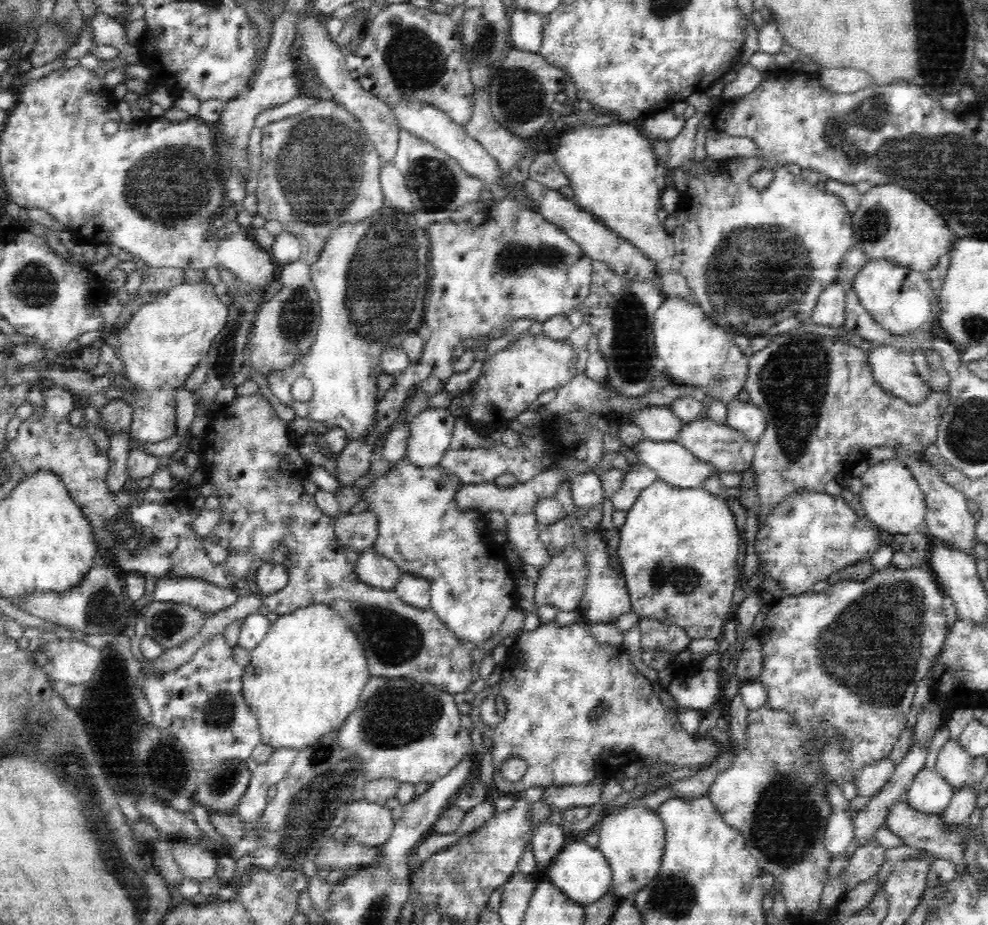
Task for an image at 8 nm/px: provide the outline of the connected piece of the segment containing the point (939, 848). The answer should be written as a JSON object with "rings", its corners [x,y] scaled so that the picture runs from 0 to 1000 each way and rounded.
{"rings":[[[917,863],[914,865],[903,865],[899,871],[897,871],[897,878],[893,882],[892,892],[897,893],[897,897],[901,897],[905,904],[909,904],[914,909],[914,912],[926,916],[927,918],[935,918],[940,923],[944,923],[946,928],[955,929],[963,932],[966,935],[967,948],[976,949],[976,938],[978,933],[972,922],[972,916],[970,916],[970,906],[976,897],[976,891],[961,906],[957,907],[953,901],[951,901],[951,894],[949,894],[949,881],[938,881],[931,877],[926,877],[923,872],[919,871]]]}

